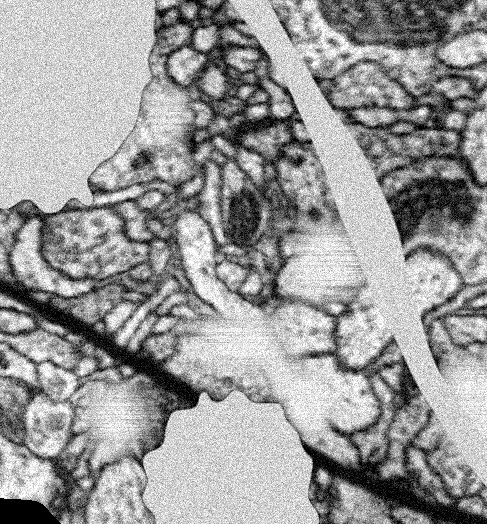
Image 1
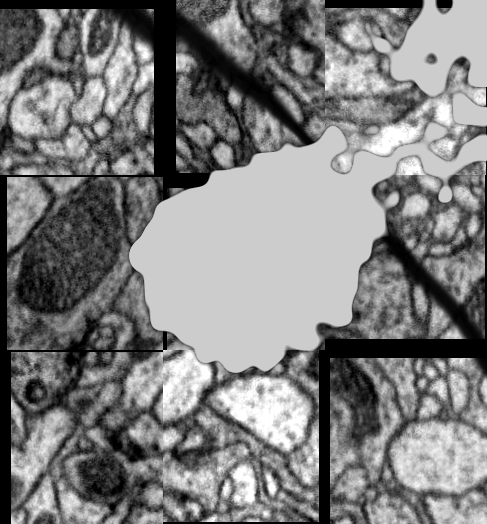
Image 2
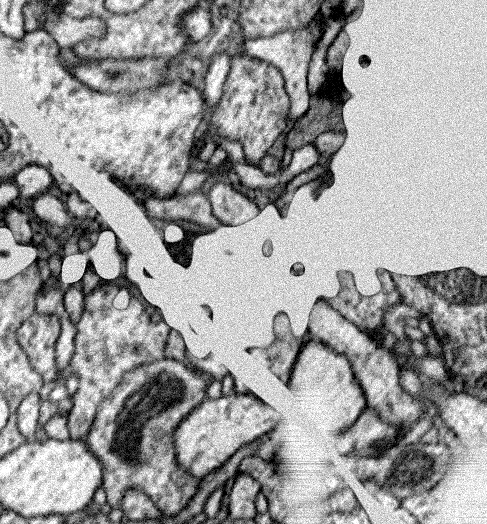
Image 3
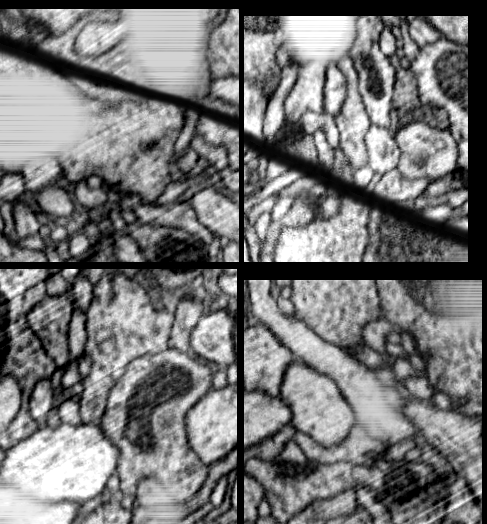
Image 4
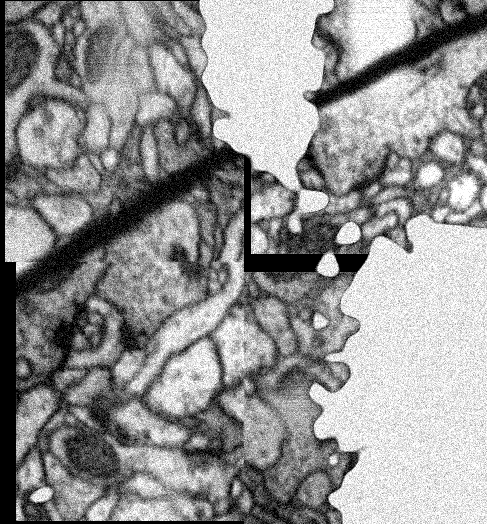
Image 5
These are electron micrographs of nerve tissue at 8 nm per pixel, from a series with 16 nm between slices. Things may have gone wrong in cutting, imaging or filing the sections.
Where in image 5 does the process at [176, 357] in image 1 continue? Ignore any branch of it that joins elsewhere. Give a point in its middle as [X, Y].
[150, 246]

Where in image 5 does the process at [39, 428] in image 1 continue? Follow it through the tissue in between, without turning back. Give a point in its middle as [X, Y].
[49, 136]

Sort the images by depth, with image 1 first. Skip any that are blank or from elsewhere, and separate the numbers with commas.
1, 4, 3, 2, 5

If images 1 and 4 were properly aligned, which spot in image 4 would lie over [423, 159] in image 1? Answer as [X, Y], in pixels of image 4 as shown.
[112, 391]

